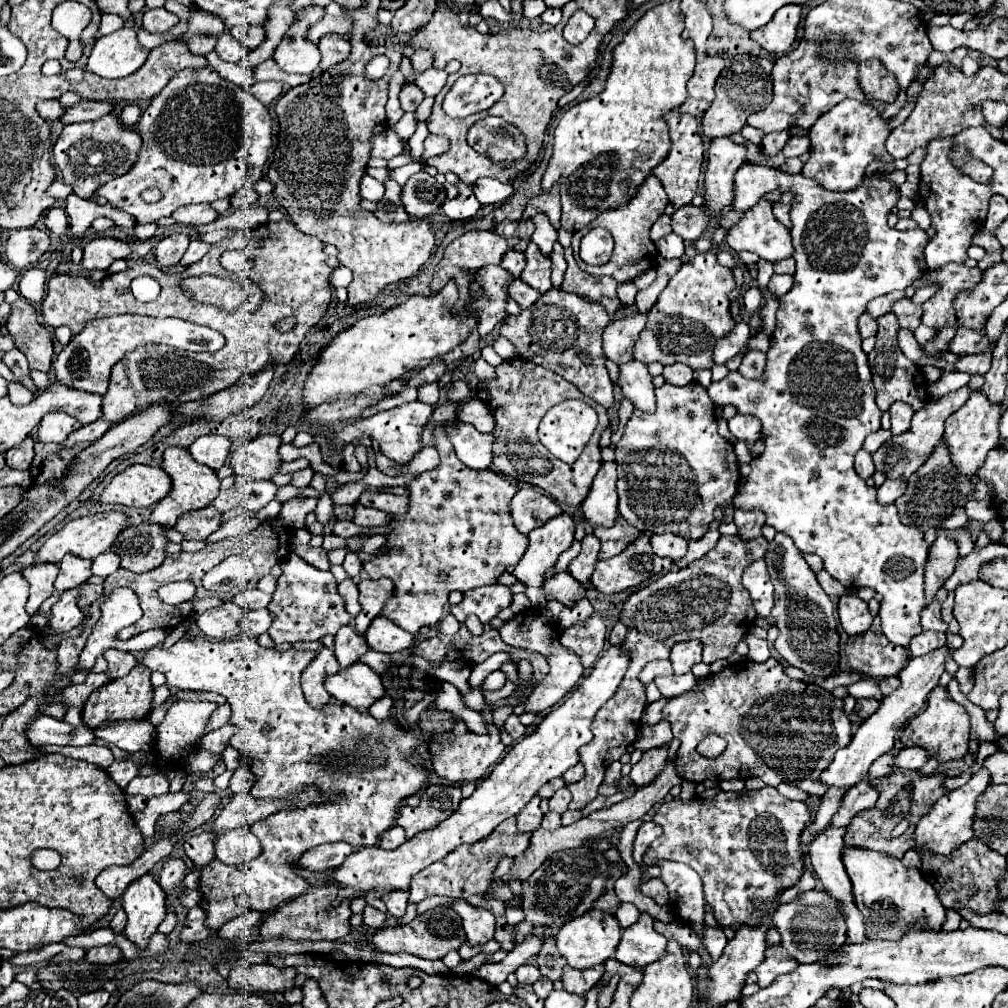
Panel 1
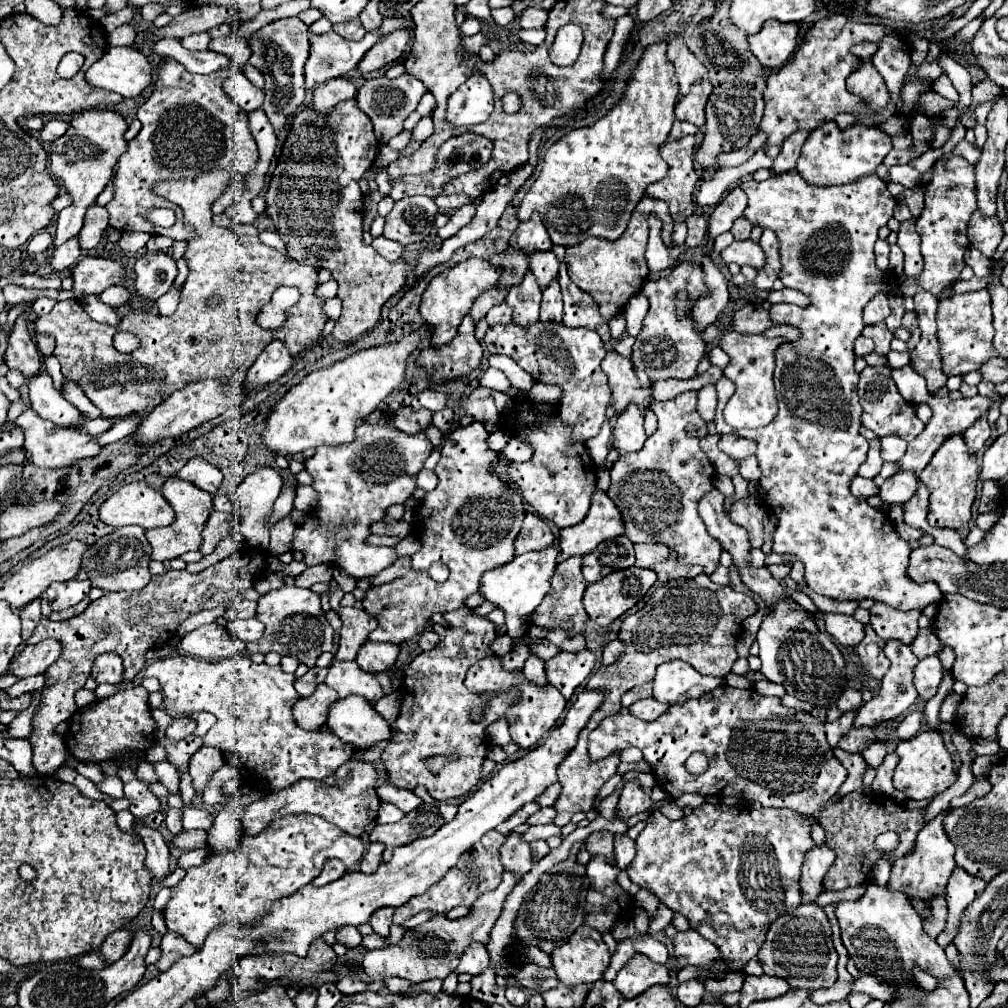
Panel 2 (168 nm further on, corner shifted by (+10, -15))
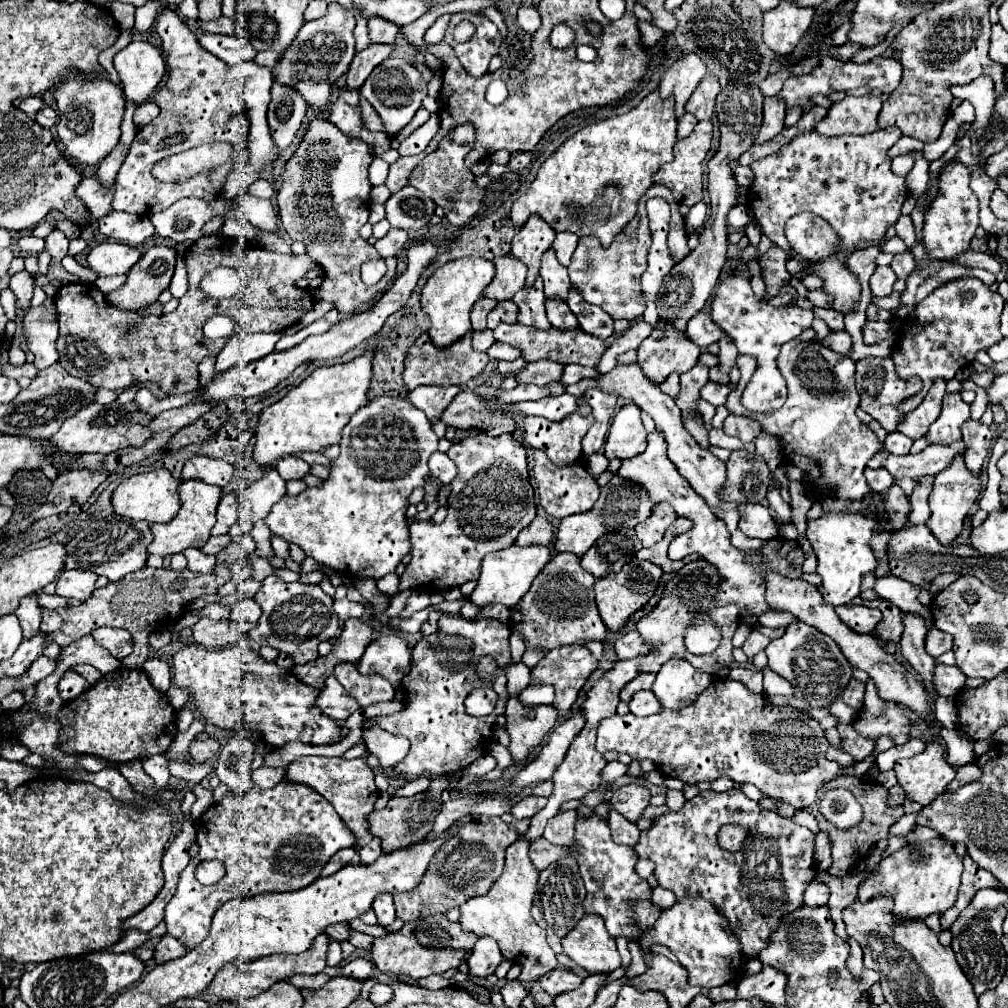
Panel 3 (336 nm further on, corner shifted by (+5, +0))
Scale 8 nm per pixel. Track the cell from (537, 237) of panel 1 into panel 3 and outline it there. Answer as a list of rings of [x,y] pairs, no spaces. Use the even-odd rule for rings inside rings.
[[[549,248],[541,258],[541,278],[545,284],[547,298],[567,300],[567,292],[571,286],[569,274],[567,274],[567,268],[557,260],[553,248]]]

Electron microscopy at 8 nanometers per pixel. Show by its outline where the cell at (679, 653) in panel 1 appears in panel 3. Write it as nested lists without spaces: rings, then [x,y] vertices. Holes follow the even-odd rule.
[[[671,658],[657,672],[657,680],[651,690],[661,700],[663,708],[681,710],[689,706],[709,682],[713,682],[713,676],[693,668],[689,660]]]

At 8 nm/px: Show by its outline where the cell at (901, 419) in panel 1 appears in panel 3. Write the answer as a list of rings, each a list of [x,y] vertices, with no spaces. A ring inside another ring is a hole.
[[[889,432],[887,438],[885,438],[885,448],[891,452],[891,454],[907,454],[909,448],[911,448],[913,440],[901,432]]]

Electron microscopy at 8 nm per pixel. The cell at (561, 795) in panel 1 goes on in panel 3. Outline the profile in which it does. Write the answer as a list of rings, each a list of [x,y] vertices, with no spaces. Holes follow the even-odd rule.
[[[527,796],[521,802],[515,804],[515,808],[511,810],[511,814],[521,820],[521,818],[533,818],[543,806],[547,804],[547,798],[539,798],[539,796]]]

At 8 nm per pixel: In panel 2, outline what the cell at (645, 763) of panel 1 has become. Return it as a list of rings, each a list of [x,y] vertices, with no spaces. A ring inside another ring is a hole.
[[[630,781],[630,783],[626,783],[626,787],[624,787],[622,795],[620,795],[620,801],[618,801],[616,809],[614,809],[614,815],[620,817],[620,819],[628,819],[628,817],[632,817],[636,813],[642,813],[642,811],[650,809],[650,807],[652,807],[650,795],[646,791],[642,791],[638,783]]]

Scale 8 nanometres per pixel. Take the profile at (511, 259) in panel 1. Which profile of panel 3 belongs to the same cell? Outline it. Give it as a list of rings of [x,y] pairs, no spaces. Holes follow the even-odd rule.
[[[481,296],[475,304],[473,304],[473,310],[471,310],[471,324],[475,330],[483,330],[485,328],[485,318],[487,314],[497,306],[497,302],[493,302],[491,298],[485,298]]]

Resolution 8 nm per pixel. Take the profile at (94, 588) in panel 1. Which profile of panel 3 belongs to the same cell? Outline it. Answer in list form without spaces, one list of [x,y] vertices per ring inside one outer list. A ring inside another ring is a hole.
[[[39,594],[39,604],[43,608],[67,608],[67,606],[77,606],[79,602],[77,600],[67,600],[67,598],[61,598],[61,596],[47,596],[47,594]]]

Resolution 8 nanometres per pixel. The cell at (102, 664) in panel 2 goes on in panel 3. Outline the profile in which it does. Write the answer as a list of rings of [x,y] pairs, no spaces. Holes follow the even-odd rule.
[[[97,628],[91,636],[95,638],[95,642],[99,646],[103,646],[105,650],[109,650],[109,654],[113,658],[117,658],[117,660],[123,660],[133,650],[131,634],[127,630],[119,630],[119,628]]]

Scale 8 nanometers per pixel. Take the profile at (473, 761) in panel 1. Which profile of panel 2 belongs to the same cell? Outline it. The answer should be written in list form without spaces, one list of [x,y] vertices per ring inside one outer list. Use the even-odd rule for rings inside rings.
[[[460,607],[460,611],[452,611],[452,613],[444,613],[444,623],[434,623],[432,629],[434,633],[440,635],[438,645],[432,651],[424,651],[420,653],[406,669],[404,669],[404,685],[400,689],[400,717],[390,723],[392,727],[392,737],[390,743],[386,745],[386,749],[382,751],[382,761],[386,765],[388,771],[388,781],[398,787],[398,789],[408,789],[414,791],[418,785],[424,785],[428,789],[428,793],[436,799],[436,801],[446,801],[452,797],[460,797],[466,795],[470,791],[476,789],[476,785],[480,783],[480,769],[482,769],[482,761],[486,757],[486,731],[482,725],[470,725],[468,719],[468,707],[476,707],[476,695],[468,693],[468,689],[464,687],[464,675],[468,671],[468,667],[472,667],[476,661],[494,655],[490,645],[496,639],[494,633],[494,623],[490,623],[484,617],[478,617],[472,613],[472,609]],[[434,755],[456,755],[458,759],[446,763],[440,771],[432,773],[432,769],[426,765],[426,759],[434,757]]]

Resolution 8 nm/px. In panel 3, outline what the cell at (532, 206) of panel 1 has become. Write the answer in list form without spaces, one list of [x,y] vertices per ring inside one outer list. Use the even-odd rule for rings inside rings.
[[[531,216],[513,236],[511,254],[527,264],[527,284],[533,284],[533,280],[537,278],[541,256],[547,248],[551,248],[555,234],[557,232],[549,228],[549,224],[541,220],[541,216]]]

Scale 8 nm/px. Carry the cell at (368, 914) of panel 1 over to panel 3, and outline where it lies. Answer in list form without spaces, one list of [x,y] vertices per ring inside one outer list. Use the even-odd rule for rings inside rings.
[[[341,922],[341,924],[333,924],[333,926],[329,926],[327,930],[325,930],[325,934],[331,938],[331,940],[347,940],[347,936],[349,936],[349,932],[351,932],[351,926],[347,924],[347,922]]]

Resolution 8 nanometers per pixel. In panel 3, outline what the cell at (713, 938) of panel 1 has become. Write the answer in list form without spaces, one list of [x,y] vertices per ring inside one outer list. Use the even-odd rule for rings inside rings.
[[[683,898],[677,900],[671,908],[663,910],[659,920],[653,924],[651,930],[647,930],[639,944],[643,952],[649,952],[647,948],[651,944],[663,944],[671,948],[671,952],[679,958],[679,962],[689,972],[689,984],[715,988],[727,982],[733,982],[739,966],[741,966],[741,948],[737,938],[733,936],[731,928],[727,928],[727,920],[721,912],[713,908],[713,904],[707,904],[699,898]]]

